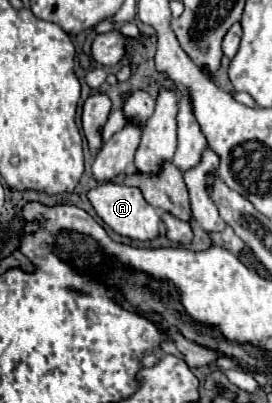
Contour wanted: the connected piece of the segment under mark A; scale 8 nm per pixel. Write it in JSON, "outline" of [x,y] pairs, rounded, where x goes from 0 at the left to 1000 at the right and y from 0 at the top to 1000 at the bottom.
{"outline":[[[371,454],[349,469],[327,474],[327,499],[349,514],[357,533],[386,548],[386,558],[401,558],[423,578],[438,578],[445,588],[474,588],[496,598],[555,598],[570,588],[585,588],[585,553],[592,538],[585,529],[526,494],[518,474],[496,464],[467,464],[467,459],[438,459],[438,454]]]}

